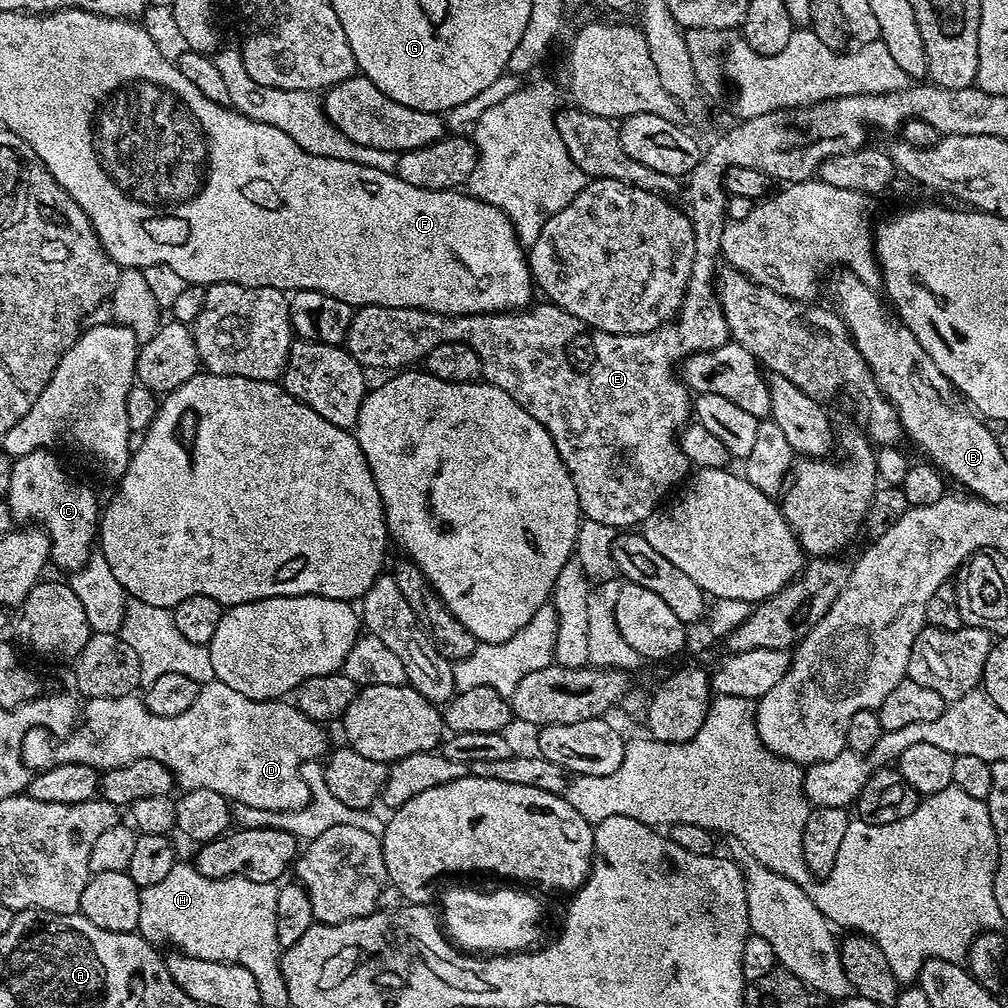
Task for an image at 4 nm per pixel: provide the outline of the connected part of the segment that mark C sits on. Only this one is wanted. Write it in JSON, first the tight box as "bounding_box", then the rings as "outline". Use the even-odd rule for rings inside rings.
{"bounding_box":[6,448,102,574],"outline":[[[36,448],[30,454],[15,457],[6,499],[13,521],[28,520],[24,522],[31,522],[48,533],[52,543],[51,563],[71,574],[92,557],[97,547],[102,504],[96,501],[95,490],[75,480],[54,453],[46,448]]]}

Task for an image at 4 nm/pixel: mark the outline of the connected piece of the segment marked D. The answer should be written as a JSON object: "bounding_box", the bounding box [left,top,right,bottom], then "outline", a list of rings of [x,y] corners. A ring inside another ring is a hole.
{"bounding_box":[22,679,329,812],"outline":[[[215,679],[201,684],[194,706],[174,718],[150,714],[136,694],[88,700],[82,719],[67,736],[57,739],[44,728],[28,731],[22,742],[22,758],[29,770],[51,768],[54,762],[118,770],[138,762],[138,758],[152,758],[172,771],[181,789],[214,790],[229,802],[254,810],[297,812],[312,799],[302,775],[304,763],[319,761],[329,751],[324,731],[287,699],[246,698],[246,694],[238,694],[226,682]]]}

